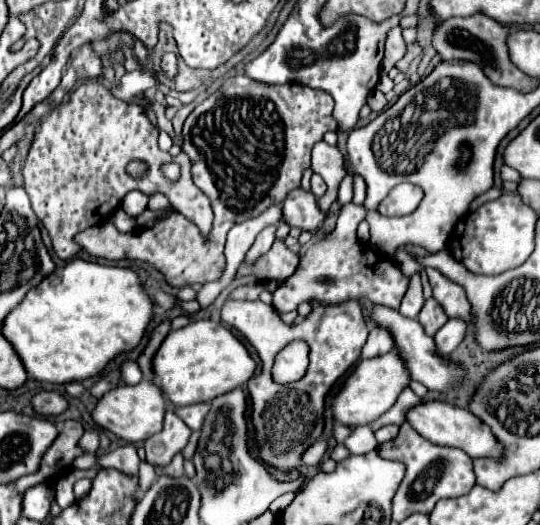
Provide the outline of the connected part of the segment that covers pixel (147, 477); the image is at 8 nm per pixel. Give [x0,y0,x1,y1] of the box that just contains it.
[139,460,157,490]

